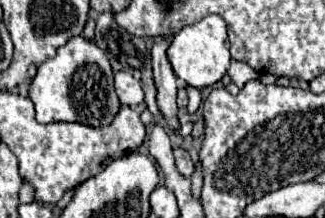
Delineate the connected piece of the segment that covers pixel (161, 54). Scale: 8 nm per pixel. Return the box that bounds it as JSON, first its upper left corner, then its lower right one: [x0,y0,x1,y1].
[151,38,179,130]

